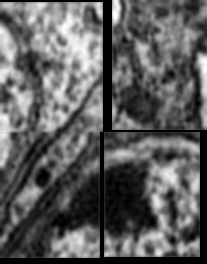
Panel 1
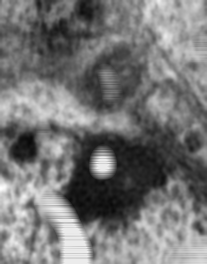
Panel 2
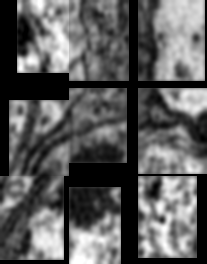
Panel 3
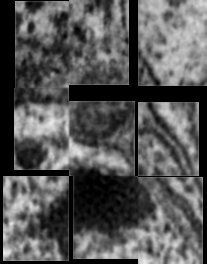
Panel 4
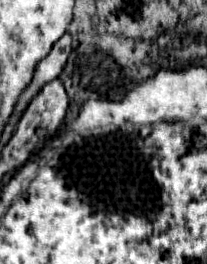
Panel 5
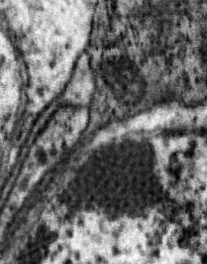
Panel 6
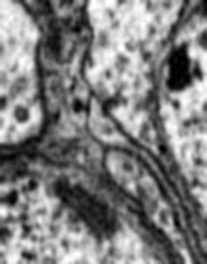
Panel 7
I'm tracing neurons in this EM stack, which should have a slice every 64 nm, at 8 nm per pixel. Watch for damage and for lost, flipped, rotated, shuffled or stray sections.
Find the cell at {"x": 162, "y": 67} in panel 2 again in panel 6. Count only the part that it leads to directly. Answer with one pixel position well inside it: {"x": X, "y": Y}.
{"x": 78, "y": 92}

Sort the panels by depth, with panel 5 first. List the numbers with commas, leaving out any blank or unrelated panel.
5, 2, 4, 6, 1, 3, 7

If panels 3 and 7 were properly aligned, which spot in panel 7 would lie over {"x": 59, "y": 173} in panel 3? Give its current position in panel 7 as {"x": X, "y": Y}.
{"x": 137, "y": 180}

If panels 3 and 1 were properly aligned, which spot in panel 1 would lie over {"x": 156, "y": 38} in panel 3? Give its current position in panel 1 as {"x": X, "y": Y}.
{"x": 184, "y": 65}

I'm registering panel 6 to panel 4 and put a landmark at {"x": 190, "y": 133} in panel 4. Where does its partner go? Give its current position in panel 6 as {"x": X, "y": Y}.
{"x": 24, "y": 97}

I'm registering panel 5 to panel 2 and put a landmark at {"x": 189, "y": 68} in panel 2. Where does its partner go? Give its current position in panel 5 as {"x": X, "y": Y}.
{"x": 33, "y": 68}

